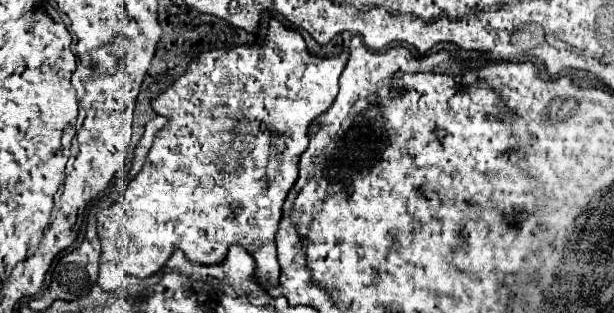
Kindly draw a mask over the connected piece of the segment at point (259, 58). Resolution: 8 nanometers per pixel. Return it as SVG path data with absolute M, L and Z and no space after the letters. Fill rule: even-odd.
M276 19L270 21L268 35L266 35L262 45L240 45L240 47L230 49L230 51L212 49L212 51L200 53L200 57L190 63L190 67L184 71L182 77L178 77L164 93L160 93L158 97L152 99L152 109L158 115L168 117L170 123L162 131L158 131L142 171L128 185L126 193L112 207L102 209L98 213L98 235L100 235L100 241L102 241L100 275L98 275L100 287L106 289L106 291L114 291L114 289L118 289L122 285L124 275L134 275L134 277L140 277L140 279L150 277L152 273L156 273L158 269L164 267L164 261L176 249L182 249L190 261L206 263L206 265L208 263L218 263L218 261L222 261L226 257L228 247L232 243L240 243L254 257L258 281L262 285L274 285L278 281L278 275L280 275L280 265L278 265L278 259L276 259L274 235L278 231L278 223L280 223L280 217L282 217L282 203L284 203L288 191L292 189L292 185L294 185L294 181L298 177L298 157L308 145L308 127L310 127L312 121L316 120L320 114L323 114L334 103L334 99L338 95L338 79L340 79L340 75L342 75L342 71L346 67L346 61L348 61L346 53L340 53L338 57L314 57L314 55L310 55L302 35L298 31L294 31L294 29L284 27ZM270 153L274 153L276 161L278 161L278 173L276 173L274 179L268 179L268 175L266 175Z

